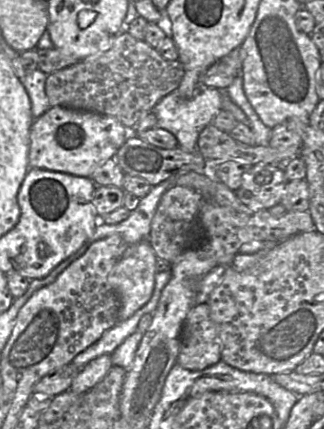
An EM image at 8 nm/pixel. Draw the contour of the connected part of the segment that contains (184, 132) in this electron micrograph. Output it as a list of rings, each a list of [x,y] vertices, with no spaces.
[[[213,87],[201,88],[191,99],[183,99],[178,91],[173,91],[163,97],[151,110],[157,119],[155,128],[162,128],[172,133],[178,141],[178,147],[183,151],[198,150],[199,135],[204,128],[212,124],[212,120],[222,109],[221,101],[221,91]]]

